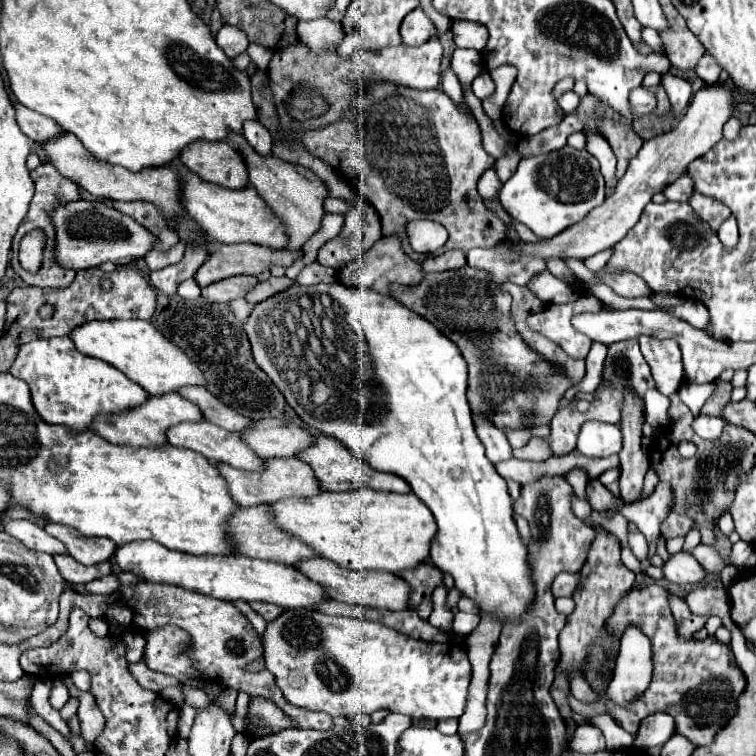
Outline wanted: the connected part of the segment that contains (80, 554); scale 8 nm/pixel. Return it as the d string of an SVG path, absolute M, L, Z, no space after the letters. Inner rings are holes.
M47 524L43 530L53 538L57 538L59 542L63 542L69 556L87 566L109 560L117 548L115 542L109 542L109 538L85 538L77 534L77 530L73 530L71 526Z

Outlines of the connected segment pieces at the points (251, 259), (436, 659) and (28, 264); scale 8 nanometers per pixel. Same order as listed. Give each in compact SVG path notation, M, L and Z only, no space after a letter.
M221 244L217 250L209 254L209 258L203 262L203 266L193 276L195 282L205 288L213 282L219 282L229 276L239 274L253 274L267 270L273 264L291 266L293 260L299 256L299 252L287 252L287 250L271 250L259 244Z
M285 610L275 622L267 624L263 636L265 666L275 676L283 696L301 708L321 710L329 716L355 716L373 714L381 708L407 714L411 718L459 718L467 706L471 684L471 664L465 648L455 642L423 642L399 634L381 622L329 616L319 610Z
M39 230L29 232L21 240L21 248L19 248L21 266L29 272L37 272L43 262L43 248L45 248L45 236Z

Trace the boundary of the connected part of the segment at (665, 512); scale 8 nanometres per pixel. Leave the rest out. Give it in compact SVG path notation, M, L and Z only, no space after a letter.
M659 482L653 494L649 494L637 504L623 506L621 514L627 520L635 522L641 534L645 534L647 542L651 544L661 536L659 526L669 516L671 510L673 510L673 488L667 482Z

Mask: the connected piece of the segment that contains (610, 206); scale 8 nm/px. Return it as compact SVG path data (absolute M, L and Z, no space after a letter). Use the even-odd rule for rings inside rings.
M713 84L701 88L699 92L695 92L687 112L681 116L679 124L671 132L645 140L639 154L631 160L625 176L617 182L615 192L607 196L605 202L597 206L593 214L589 214L589 218L583 218L581 222L569 226L569 230L563 230L561 234L557 234L557 238L549 238L539 244L517 244L515 248L525 254L539 256L543 260L547 260L549 256L557 258L573 256L585 260L601 250L611 248L631 230L633 224L637 224L643 208L651 202L653 194L661 192L667 184L675 182L675 178L681 172L685 172L695 158L709 152L723 138L721 134L723 124L733 116L733 110L735 110L735 96L729 86Z

